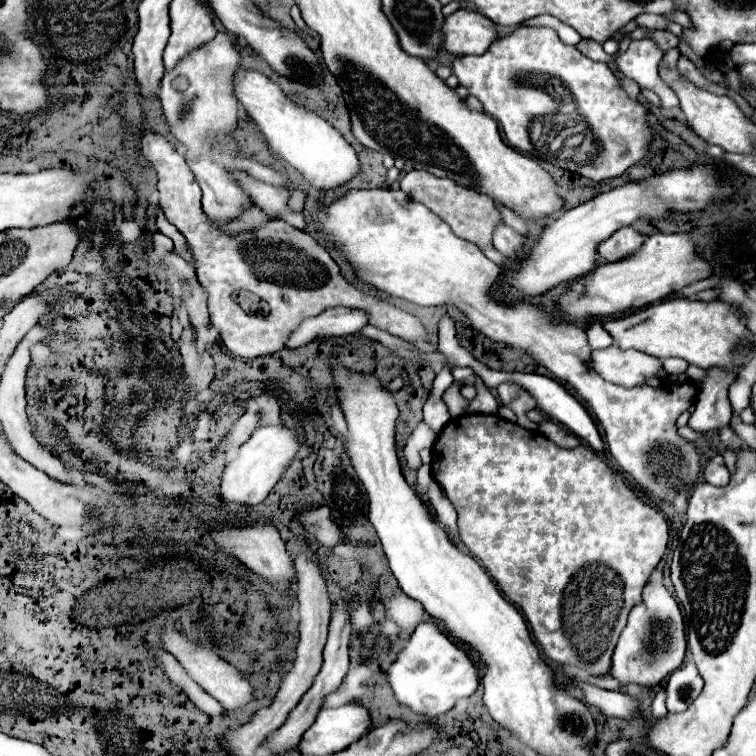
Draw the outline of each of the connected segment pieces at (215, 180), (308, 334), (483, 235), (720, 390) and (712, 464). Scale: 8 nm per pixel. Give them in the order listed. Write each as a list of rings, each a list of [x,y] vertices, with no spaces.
[[[208,158],[186,160],[186,164],[190,172],[194,172],[194,178],[204,192],[202,206],[212,222],[230,222],[238,218],[238,214],[246,206],[252,204],[246,192],[228,176],[228,172],[220,164],[214,164]]]
[[[330,308],[314,318],[306,318],[290,336],[286,348],[298,348],[318,336],[346,336],[356,334],[368,324],[366,312],[358,308]]]
[[[410,170],[406,172],[406,176],[400,180],[400,188],[402,192],[406,192],[412,200],[424,204],[426,208],[430,208],[436,216],[440,216],[452,230],[456,236],[476,244],[478,248],[490,248],[492,246],[492,232],[494,232],[494,224],[502,222],[502,216],[498,212],[498,208],[494,206],[494,200],[478,194],[470,188],[464,188],[460,184],[456,184],[454,180],[448,178],[438,178],[426,170]]]
[[[710,368],[710,372],[706,372],[696,410],[688,422],[690,428],[698,432],[710,432],[730,422],[732,408],[728,400],[728,386],[734,380],[734,372],[718,372],[718,368]]]
[[[720,454],[708,462],[708,466],[704,468],[704,478],[706,478],[706,482],[710,482],[714,486],[726,486],[730,482],[730,472]]]

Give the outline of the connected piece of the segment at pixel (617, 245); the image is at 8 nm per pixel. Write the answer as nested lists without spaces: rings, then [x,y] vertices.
[[[624,226],[598,246],[598,254],[608,262],[622,260],[622,256],[630,256],[630,252],[636,252],[642,246],[642,240],[644,236],[638,230],[634,230],[632,226]]]

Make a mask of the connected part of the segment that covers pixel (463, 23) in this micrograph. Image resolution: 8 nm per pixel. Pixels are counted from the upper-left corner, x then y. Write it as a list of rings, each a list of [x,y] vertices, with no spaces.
[[[456,10],[444,20],[442,46],[450,54],[484,54],[498,36],[496,24],[480,12]]]

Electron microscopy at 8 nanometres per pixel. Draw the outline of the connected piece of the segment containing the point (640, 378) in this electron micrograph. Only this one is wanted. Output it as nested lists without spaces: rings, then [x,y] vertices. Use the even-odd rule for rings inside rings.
[[[610,346],[604,350],[592,350],[592,368],[608,382],[632,388],[644,384],[648,378],[656,378],[660,360],[638,350],[622,350]]]

